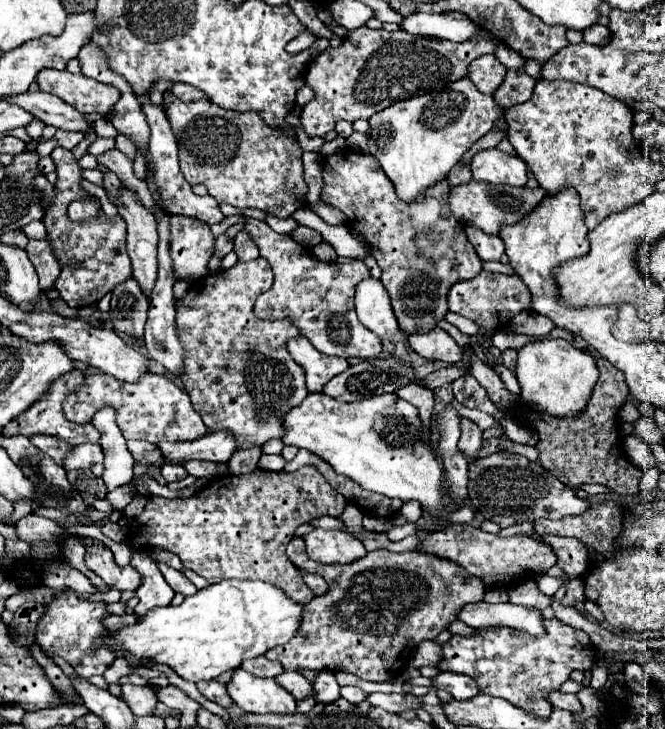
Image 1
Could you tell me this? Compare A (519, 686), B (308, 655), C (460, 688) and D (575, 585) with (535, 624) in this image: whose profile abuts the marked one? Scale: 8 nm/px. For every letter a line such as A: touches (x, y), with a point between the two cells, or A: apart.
A: touches (515, 628)
B: touches (467, 603)
C: apart
D: apart

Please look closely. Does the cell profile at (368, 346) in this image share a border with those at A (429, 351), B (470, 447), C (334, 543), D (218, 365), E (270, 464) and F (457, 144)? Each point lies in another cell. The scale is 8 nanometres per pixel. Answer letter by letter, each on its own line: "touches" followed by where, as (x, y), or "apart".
A: apart
B: apart
C: apart
D: touches (267, 290)
E: apart
F: apart

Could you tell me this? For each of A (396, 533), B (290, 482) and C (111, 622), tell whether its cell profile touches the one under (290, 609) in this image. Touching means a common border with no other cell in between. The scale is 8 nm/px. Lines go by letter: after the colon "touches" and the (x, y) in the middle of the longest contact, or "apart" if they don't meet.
A: apart
B: touches (264, 582)
C: touches (121, 628)

